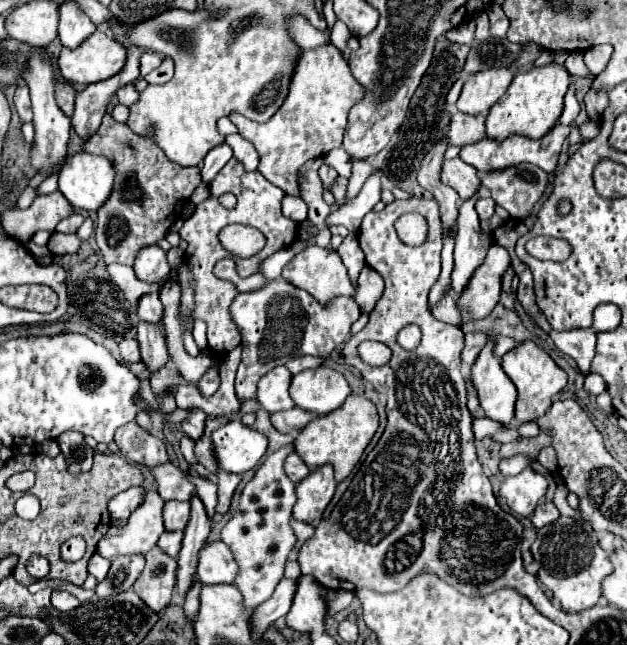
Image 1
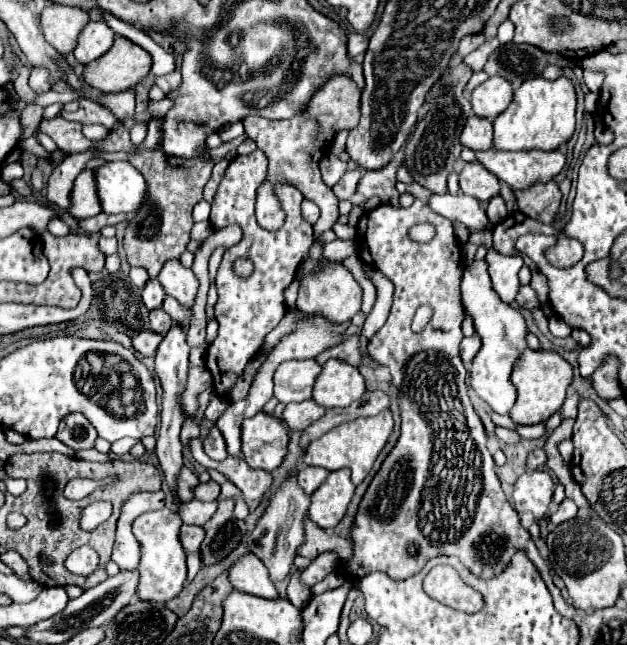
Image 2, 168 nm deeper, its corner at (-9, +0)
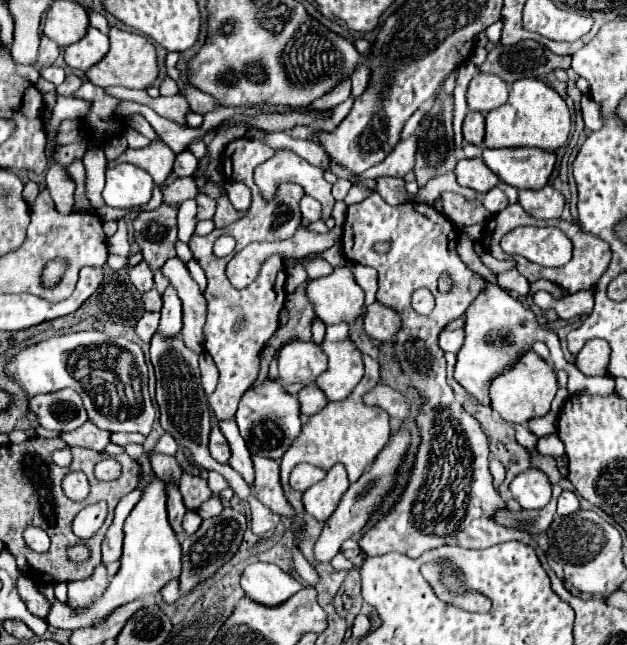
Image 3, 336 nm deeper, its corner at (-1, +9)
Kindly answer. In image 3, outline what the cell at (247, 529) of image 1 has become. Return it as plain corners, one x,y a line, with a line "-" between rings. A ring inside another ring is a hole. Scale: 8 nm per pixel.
377,383
373,389
369,389
369,391
363,395
363,403
381,407
381,409
385,409
391,417
399,417
399,419
405,419
407,413
409,413
407,399
405,399
399,391
387,387
387,385
383,385
383,383

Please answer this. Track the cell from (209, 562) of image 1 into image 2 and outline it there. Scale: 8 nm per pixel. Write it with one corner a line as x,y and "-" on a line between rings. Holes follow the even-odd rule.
247,554
239,562
235,562
229,570
229,580
233,588
239,592
253,594
259,598
269,598
269,600
279,598
279,592
271,582
265,564
255,554

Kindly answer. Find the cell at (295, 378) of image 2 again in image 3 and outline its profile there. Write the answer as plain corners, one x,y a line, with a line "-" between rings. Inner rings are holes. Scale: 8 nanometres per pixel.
291,341
279,351
277,365
283,383
313,385
317,375
327,369
327,357
313,341

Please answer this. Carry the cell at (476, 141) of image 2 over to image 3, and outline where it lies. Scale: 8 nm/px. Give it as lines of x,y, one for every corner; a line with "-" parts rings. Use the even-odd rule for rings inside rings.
467,111
465,121
463,121
463,137
467,143
473,145
483,145
483,137
485,137
485,115
477,113
477,111

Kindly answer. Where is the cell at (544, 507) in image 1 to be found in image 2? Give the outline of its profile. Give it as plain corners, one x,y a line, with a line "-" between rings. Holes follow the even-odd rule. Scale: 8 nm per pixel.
565,498
565,500
561,502
559,510
557,510
555,514
551,514
549,518
551,518
553,524
561,524
561,522
571,520
571,518
575,518
575,516
577,516
577,506
575,506
575,502
569,500
569,498

